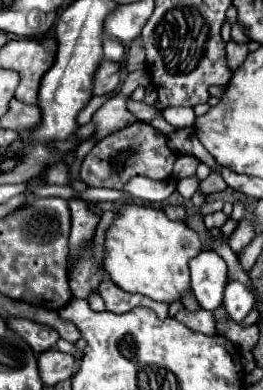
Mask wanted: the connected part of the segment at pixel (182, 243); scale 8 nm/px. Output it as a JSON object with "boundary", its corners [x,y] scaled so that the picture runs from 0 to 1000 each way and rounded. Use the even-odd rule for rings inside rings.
{"boundary":[[[479,521],[395,603],[395,695],[479,751],[532,751],[586,772],[654,777],[722,736],[715,669],[768,644],[760,608],[692,567],[631,556],[624,536]]]}

